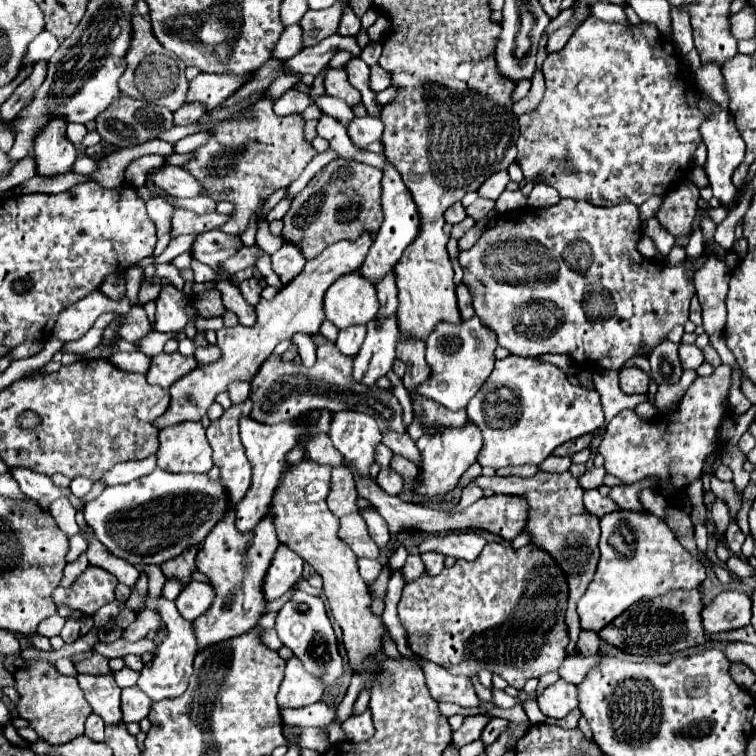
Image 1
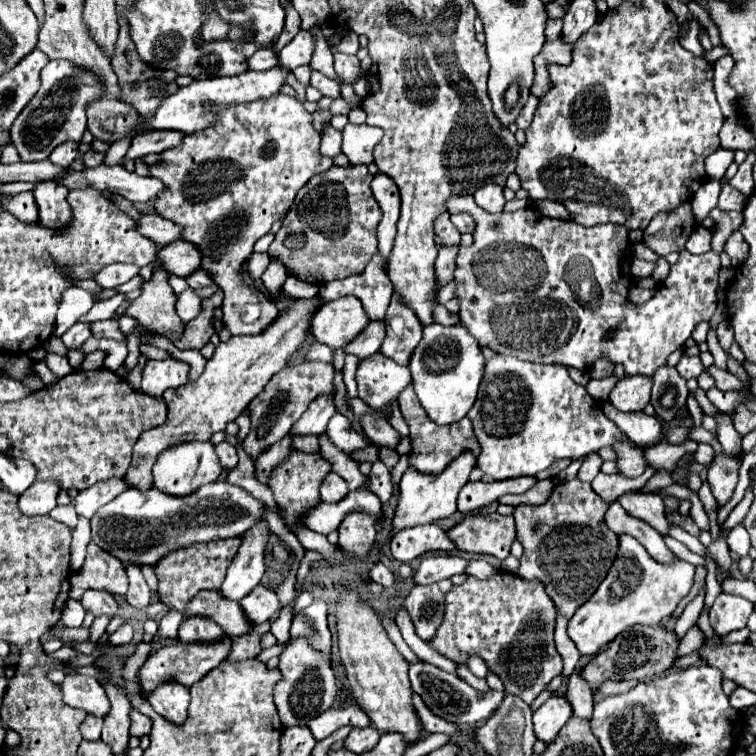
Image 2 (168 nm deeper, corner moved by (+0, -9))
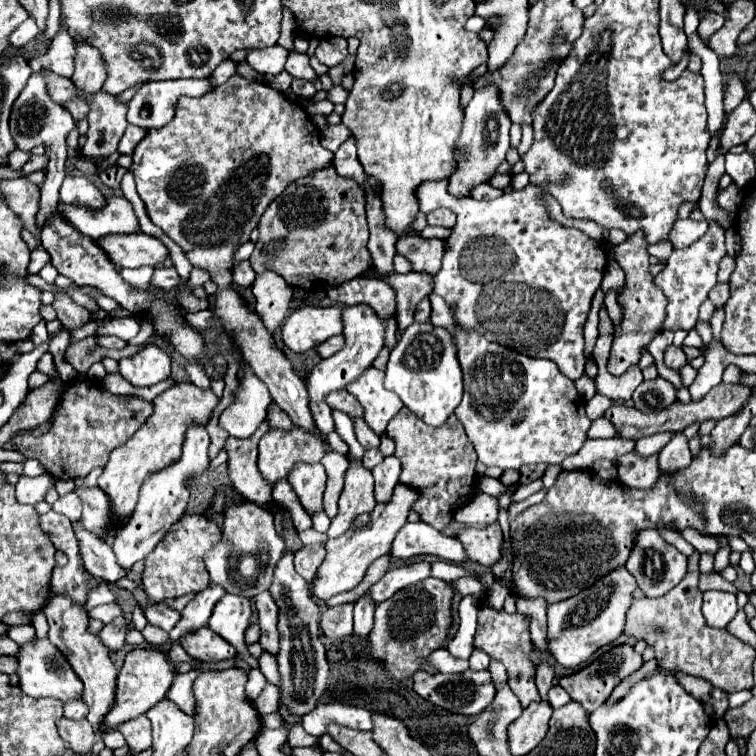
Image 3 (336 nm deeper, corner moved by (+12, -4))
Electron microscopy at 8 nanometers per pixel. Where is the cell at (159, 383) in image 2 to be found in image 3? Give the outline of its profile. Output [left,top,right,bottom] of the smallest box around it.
[120,344,170,386]

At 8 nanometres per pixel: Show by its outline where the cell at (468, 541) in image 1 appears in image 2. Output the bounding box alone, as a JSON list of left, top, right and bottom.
[414,555,468,585]

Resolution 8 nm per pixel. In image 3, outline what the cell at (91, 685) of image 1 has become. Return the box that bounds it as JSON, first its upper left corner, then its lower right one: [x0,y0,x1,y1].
[18,638,82,700]

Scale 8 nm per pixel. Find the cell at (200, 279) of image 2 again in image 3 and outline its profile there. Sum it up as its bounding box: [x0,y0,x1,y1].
[150,268,180,292]

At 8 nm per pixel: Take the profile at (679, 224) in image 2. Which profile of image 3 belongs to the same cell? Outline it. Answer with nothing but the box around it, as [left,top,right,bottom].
[608,232,666,376]

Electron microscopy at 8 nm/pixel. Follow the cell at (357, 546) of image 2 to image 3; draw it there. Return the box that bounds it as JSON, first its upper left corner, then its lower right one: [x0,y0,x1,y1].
[328,454,376,538]

